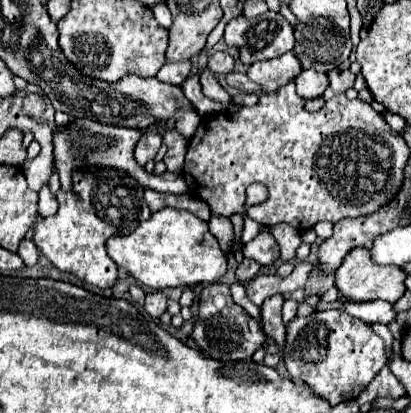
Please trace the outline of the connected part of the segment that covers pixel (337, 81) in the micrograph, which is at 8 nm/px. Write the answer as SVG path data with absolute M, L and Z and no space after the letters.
M334 69L328 73L330 77L330 87L334 93L346 93L348 89L354 87L354 75L348 69Z

